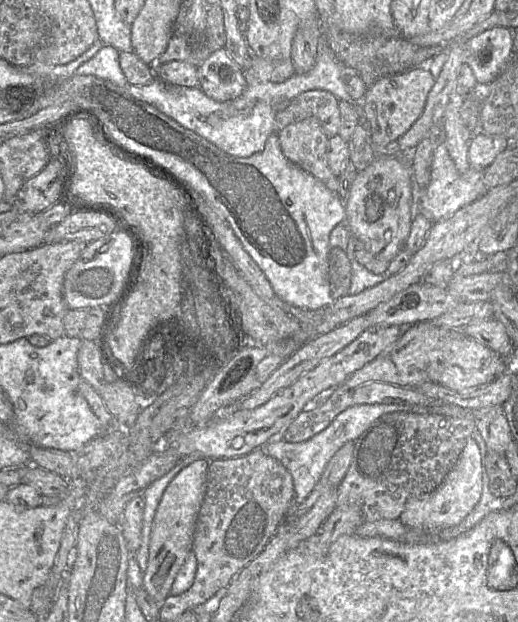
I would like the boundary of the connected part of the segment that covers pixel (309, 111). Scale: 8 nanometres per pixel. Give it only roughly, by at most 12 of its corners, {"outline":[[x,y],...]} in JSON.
{"outline":[[325,90],[293,98],[275,133],[310,117],[329,139],[339,134],[339,100]]}

